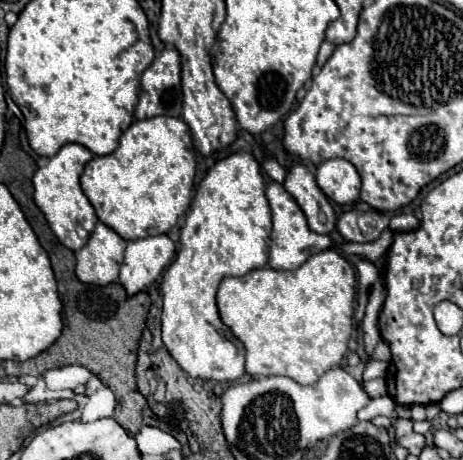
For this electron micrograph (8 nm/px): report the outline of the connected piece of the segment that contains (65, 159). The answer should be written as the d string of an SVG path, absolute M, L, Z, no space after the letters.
M67 143L59 149L57 155L53 155L49 159L49 163L41 169L35 171L33 175L33 199L37 203L37 207L43 211L51 231L57 235L57 239L71 251L77 251L85 245L85 241L89 239L95 223L97 223L97 215L95 209L91 207L89 199L83 195L81 185L79 185L79 175L85 167L87 161L91 161L93 153L89 149L85 149L79 143Z

